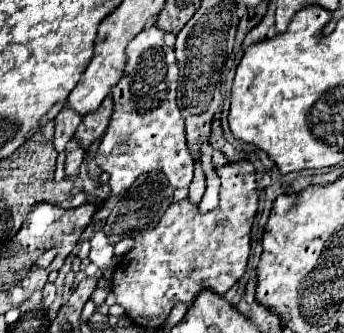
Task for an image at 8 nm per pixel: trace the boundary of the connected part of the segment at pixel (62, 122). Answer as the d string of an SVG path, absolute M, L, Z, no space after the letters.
M64 108L58 116L56 116L56 134L54 134L54 146L58 152L62 152L68 144L68 140L74 136L78 124L80 124L82 116L78 112L74 112L72 108Z

